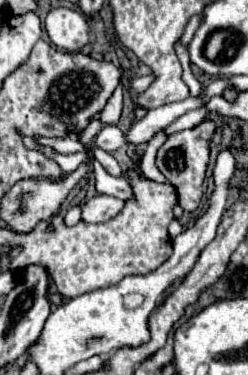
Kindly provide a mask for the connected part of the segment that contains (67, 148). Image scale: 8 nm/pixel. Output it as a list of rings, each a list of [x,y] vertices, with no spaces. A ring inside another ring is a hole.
[[[38,138],[40,144],[50,144],[52,148],[56,148],[60,154],[74,154],[74,152],[84,152],[82,144],[76,138],[62,138],[62,142],[42,142],[42,138]]]

